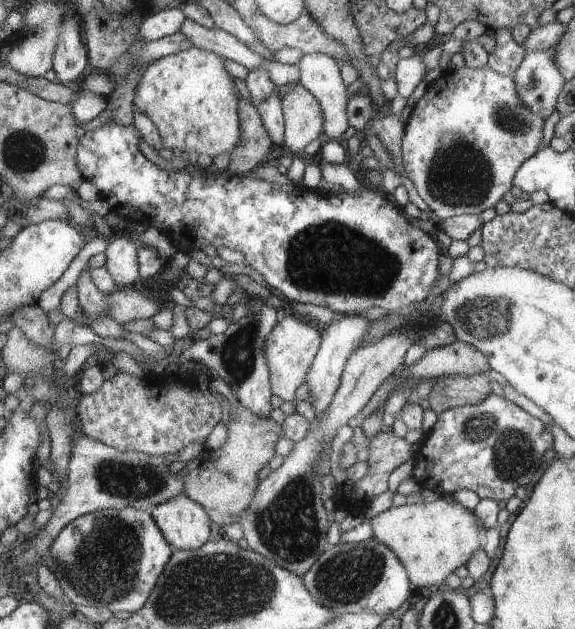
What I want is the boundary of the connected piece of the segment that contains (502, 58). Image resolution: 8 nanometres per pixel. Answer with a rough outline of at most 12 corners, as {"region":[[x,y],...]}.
{"region":[[510,28],[495,32],[489,67],[512,78],[526,50]]}

